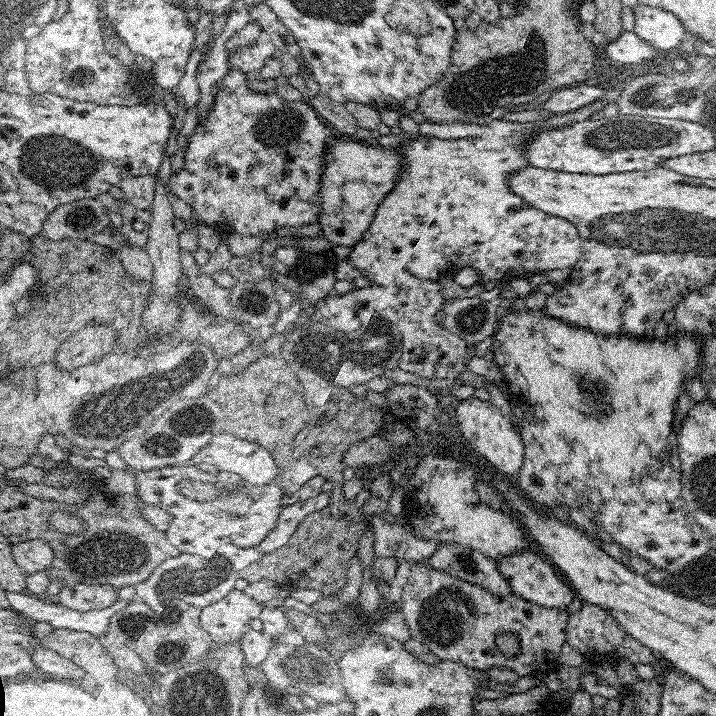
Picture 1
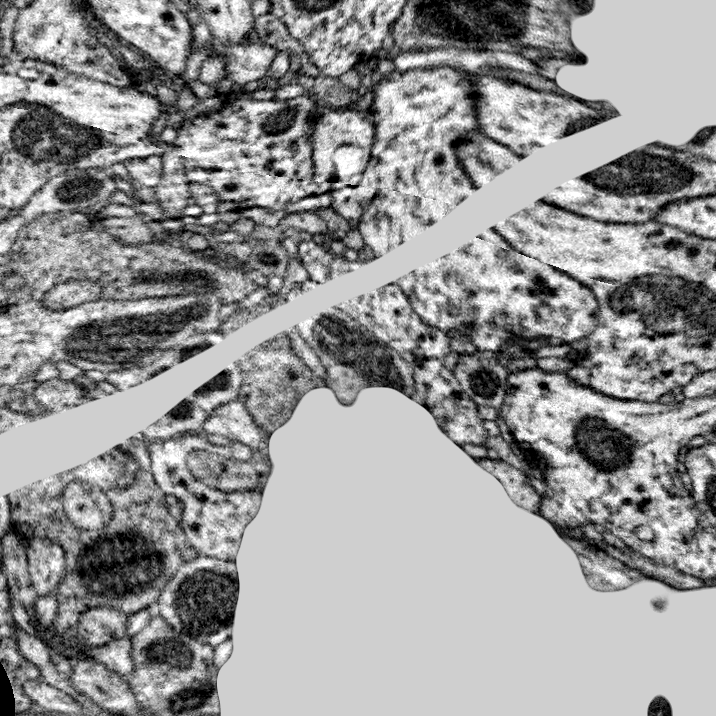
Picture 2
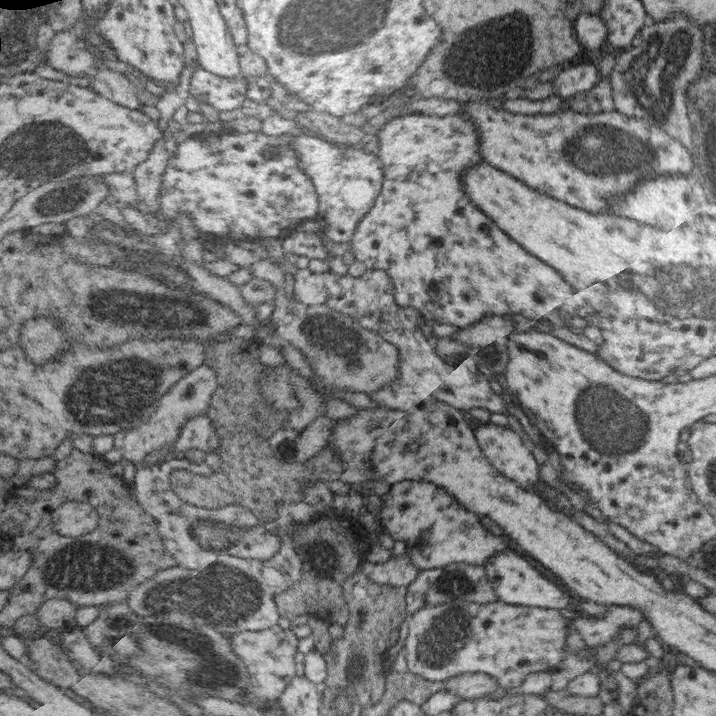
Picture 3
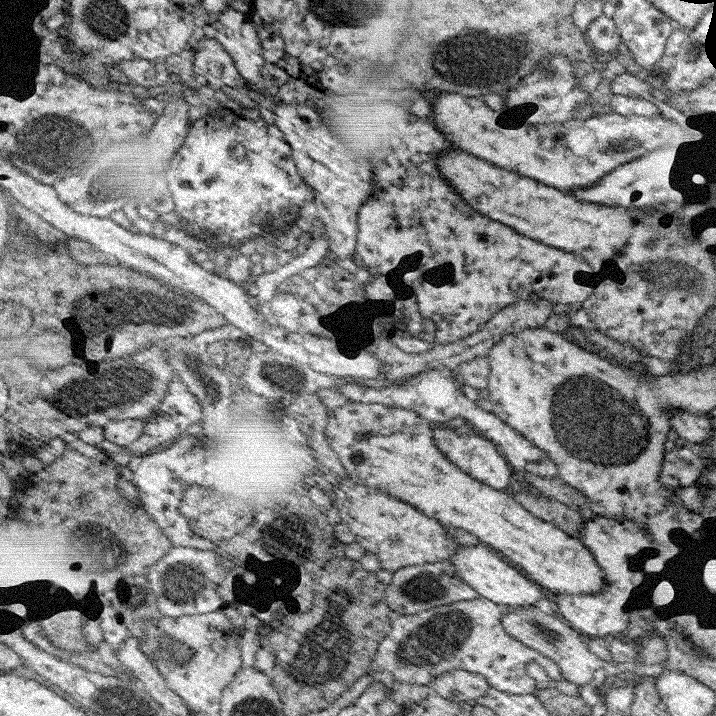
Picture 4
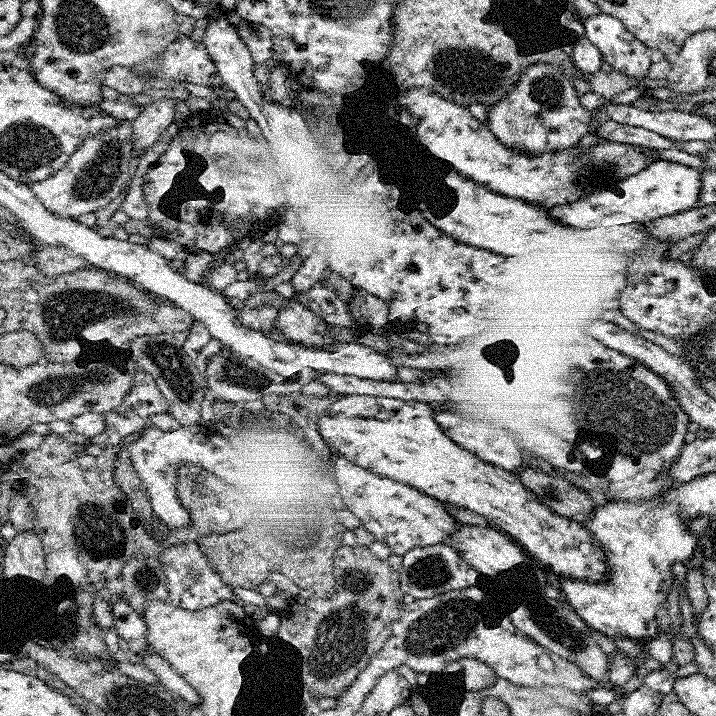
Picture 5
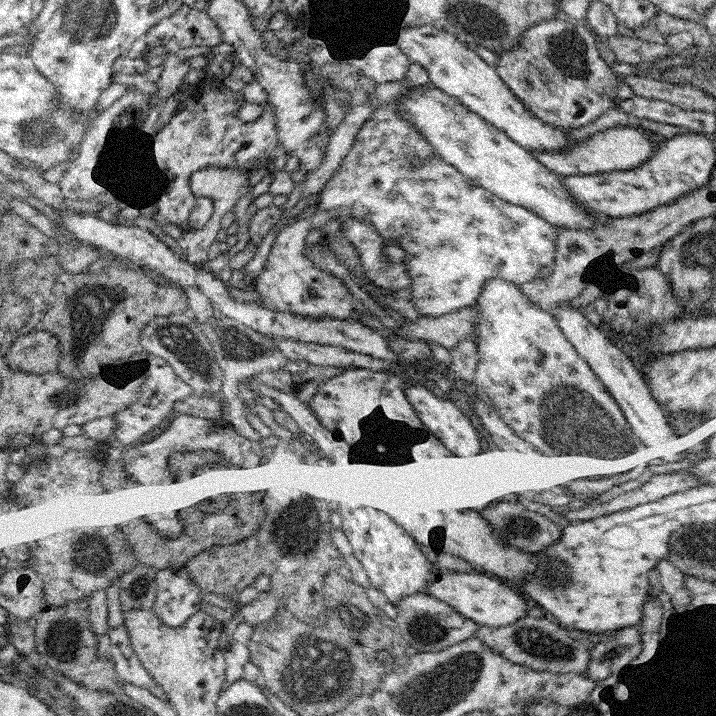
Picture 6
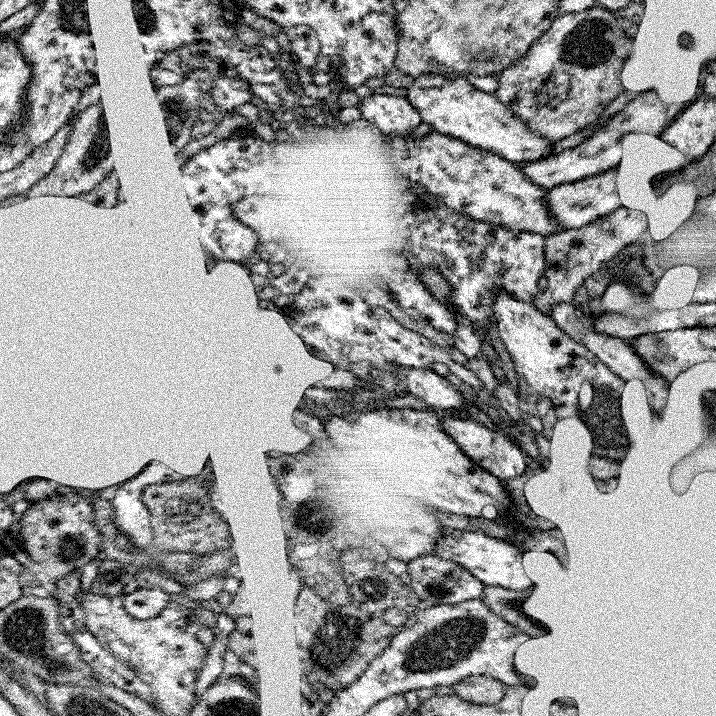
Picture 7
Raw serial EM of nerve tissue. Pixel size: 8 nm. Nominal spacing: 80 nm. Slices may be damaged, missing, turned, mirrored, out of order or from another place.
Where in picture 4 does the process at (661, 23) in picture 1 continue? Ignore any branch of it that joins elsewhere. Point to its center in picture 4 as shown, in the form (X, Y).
(645, 30)

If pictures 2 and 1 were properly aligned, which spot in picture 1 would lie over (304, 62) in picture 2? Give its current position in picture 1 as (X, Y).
(299, 66)

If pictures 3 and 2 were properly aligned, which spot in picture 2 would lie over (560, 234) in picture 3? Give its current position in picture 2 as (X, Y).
(565, 241)

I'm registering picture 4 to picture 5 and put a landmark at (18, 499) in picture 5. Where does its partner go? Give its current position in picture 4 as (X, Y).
(15, 520)

